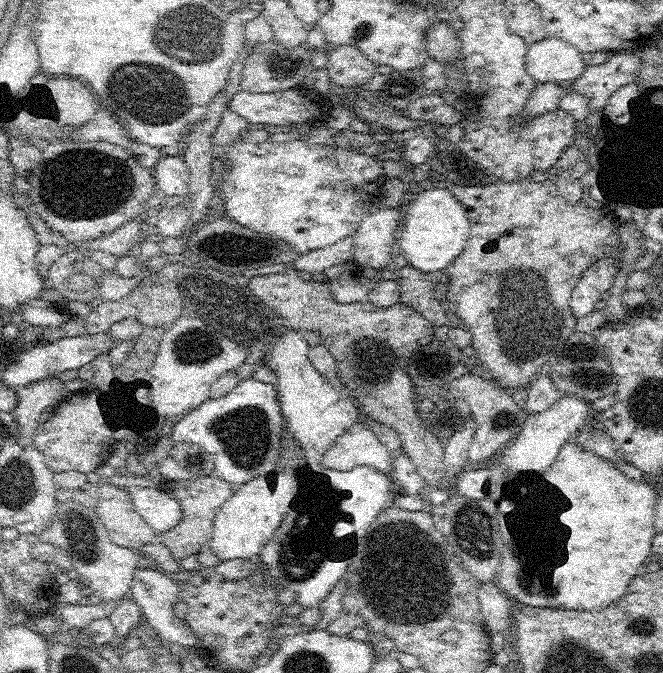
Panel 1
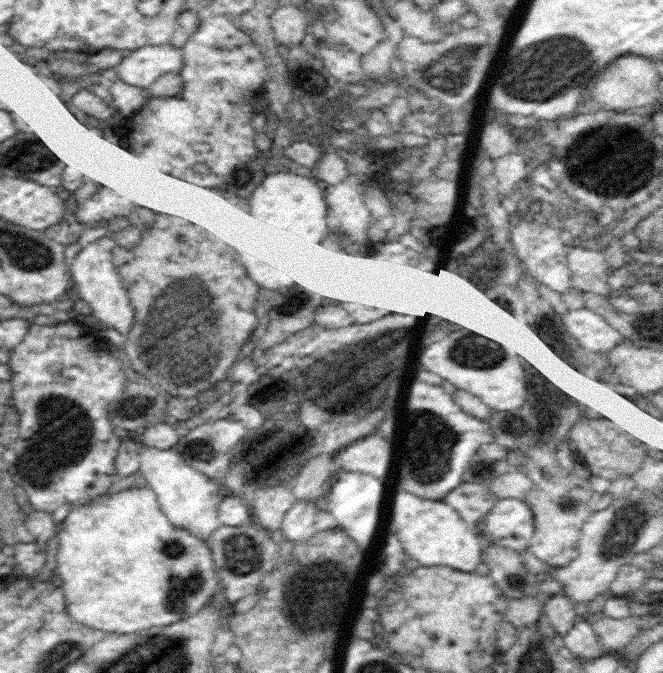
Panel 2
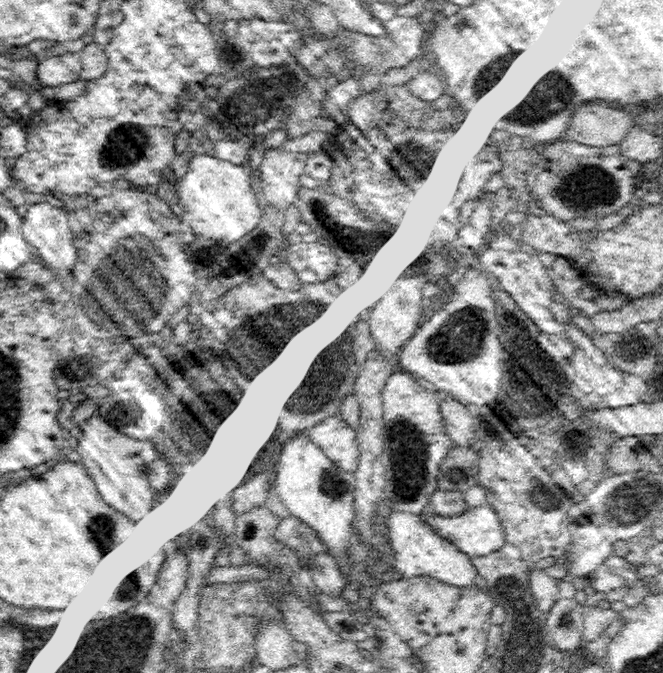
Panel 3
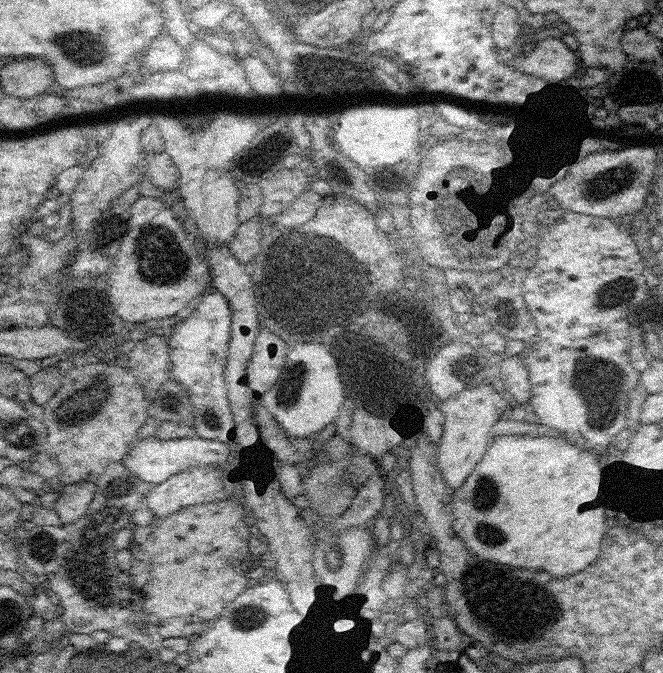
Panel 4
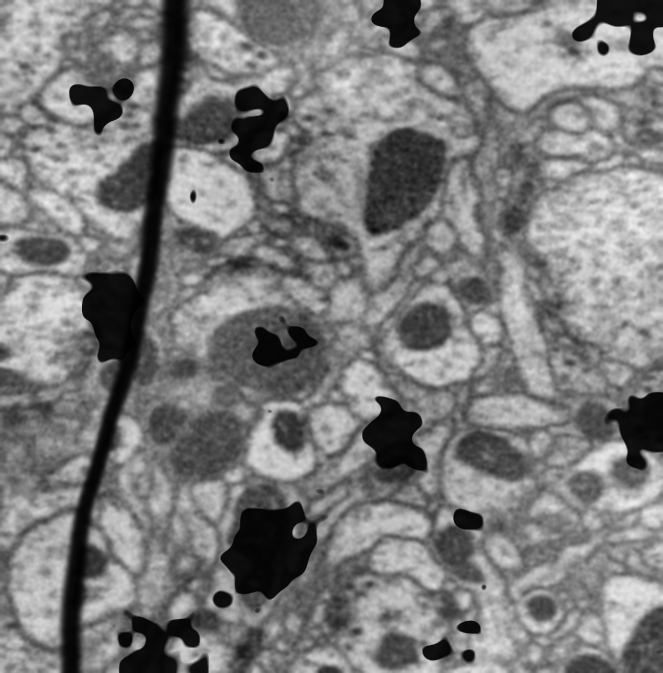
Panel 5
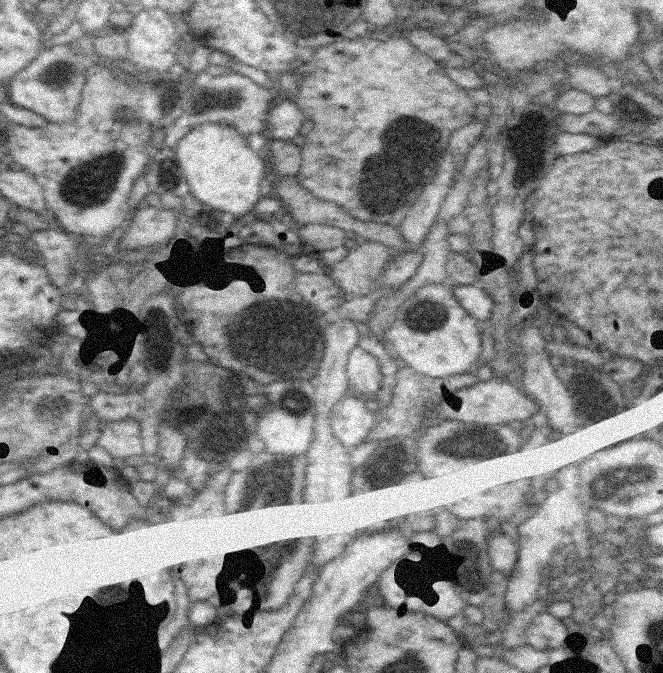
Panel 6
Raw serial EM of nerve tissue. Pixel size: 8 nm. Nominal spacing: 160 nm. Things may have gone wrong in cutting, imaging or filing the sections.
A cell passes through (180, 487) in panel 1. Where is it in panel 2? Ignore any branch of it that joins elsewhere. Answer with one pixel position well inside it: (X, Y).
(473, 501)

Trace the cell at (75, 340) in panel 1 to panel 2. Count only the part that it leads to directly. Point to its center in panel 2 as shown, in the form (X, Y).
(590, 329)

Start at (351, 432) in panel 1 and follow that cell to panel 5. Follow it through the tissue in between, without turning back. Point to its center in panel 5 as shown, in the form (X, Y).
(333, 425)

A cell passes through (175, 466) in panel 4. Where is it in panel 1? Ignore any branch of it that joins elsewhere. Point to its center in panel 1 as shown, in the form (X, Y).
(157, 507)

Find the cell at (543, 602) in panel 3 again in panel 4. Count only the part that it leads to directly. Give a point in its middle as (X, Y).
(73, 504)

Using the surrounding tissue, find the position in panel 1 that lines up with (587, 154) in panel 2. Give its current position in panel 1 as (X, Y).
(108, 175)

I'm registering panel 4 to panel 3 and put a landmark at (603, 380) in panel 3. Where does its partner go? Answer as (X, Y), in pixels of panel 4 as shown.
(14, 299)

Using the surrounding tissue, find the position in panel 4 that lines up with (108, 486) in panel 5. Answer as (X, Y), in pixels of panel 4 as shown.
(471, 427)

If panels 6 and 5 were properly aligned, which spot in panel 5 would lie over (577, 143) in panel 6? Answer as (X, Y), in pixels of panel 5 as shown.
(574, 161)

